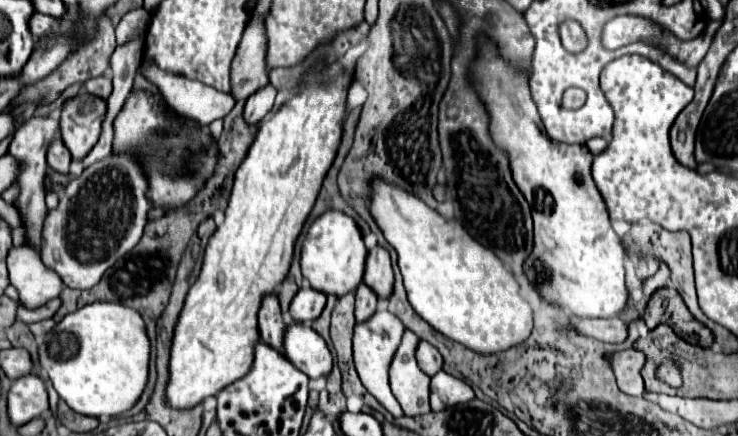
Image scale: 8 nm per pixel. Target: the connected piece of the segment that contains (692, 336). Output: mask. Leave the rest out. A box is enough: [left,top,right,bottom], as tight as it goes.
[641,288,713,348]

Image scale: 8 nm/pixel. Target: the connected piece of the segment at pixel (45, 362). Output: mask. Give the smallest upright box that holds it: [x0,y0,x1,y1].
[39,302,149,416]

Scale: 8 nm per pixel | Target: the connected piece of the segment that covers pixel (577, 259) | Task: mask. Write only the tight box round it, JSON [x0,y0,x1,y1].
[471,40,629,318]

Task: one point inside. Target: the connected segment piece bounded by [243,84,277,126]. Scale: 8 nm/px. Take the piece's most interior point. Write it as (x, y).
(257, 106)

